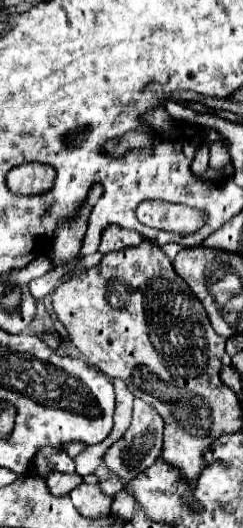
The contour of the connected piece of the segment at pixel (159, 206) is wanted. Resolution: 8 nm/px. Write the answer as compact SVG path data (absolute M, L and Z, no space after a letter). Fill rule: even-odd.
M144 201L140 203L136 215L148 227L176 231L176 233L194 233L204 225L206 219L204 213L188 205L176 205L164 201Z

